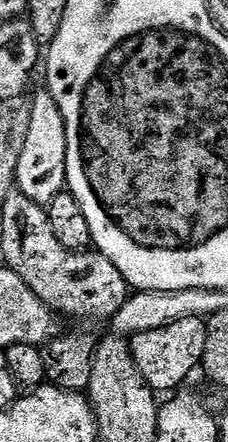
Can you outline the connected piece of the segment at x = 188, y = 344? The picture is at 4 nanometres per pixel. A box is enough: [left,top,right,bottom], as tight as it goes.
[131,317,208,392]

